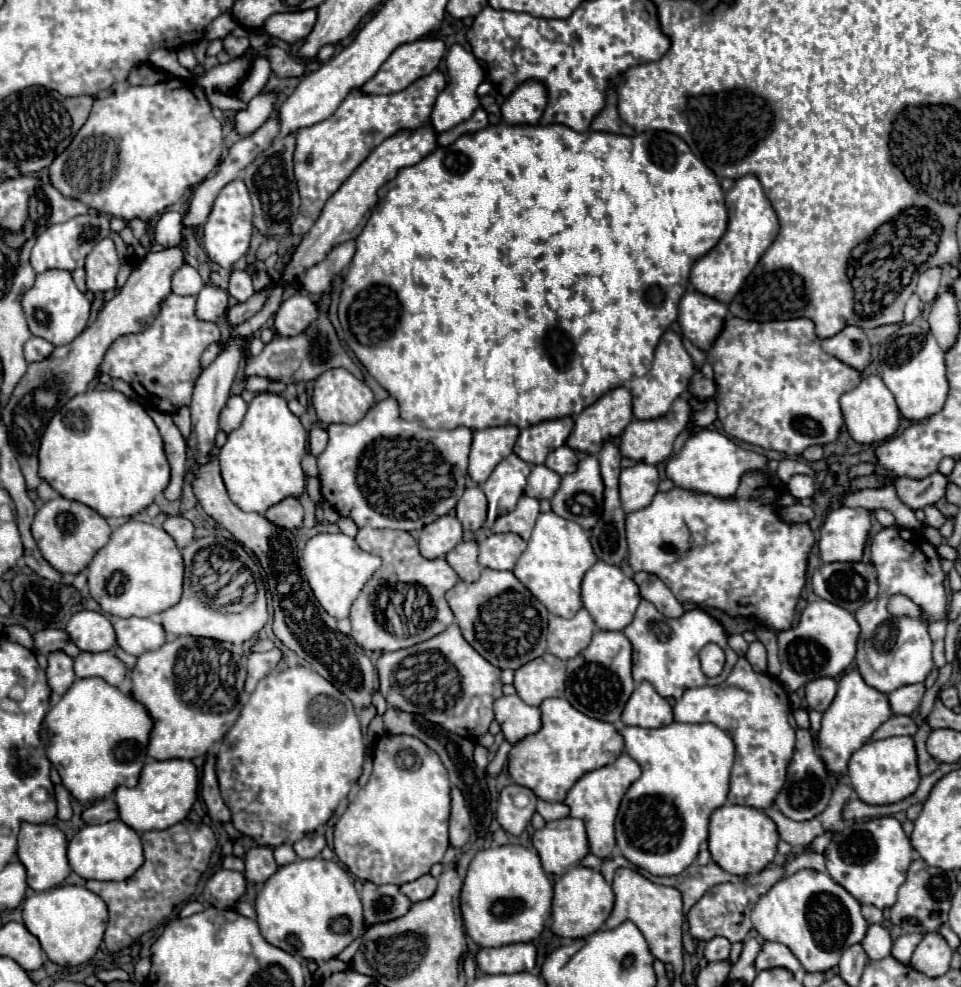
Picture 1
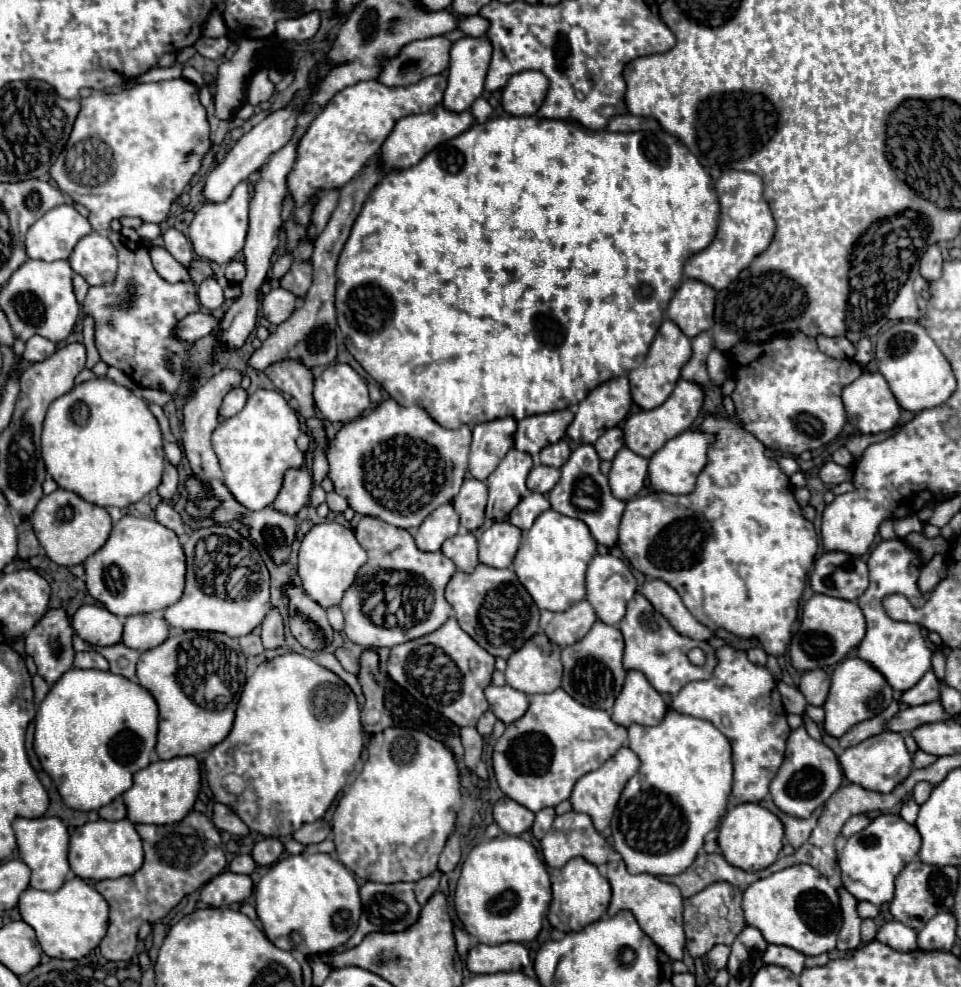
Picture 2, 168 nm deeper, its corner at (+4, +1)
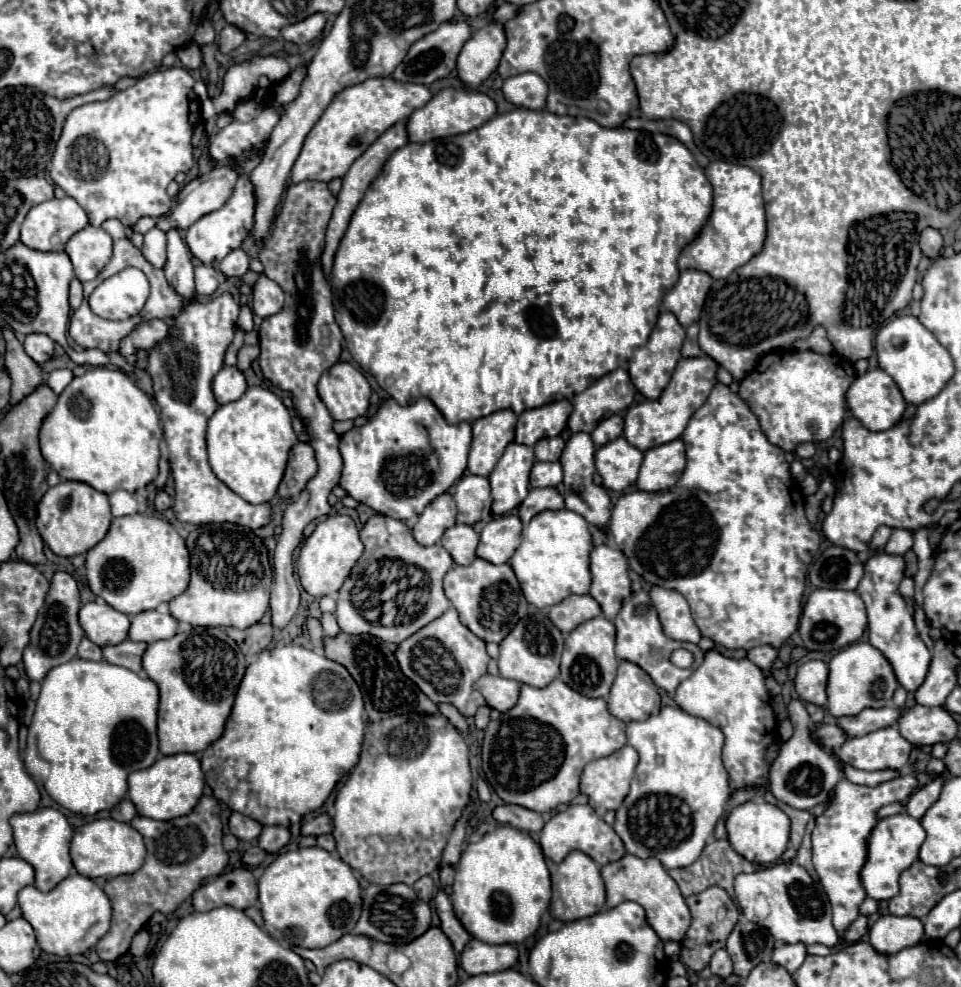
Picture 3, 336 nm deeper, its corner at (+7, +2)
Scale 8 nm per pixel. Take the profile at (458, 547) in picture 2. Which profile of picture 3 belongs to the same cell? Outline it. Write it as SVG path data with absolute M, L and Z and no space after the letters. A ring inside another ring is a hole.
M454 525L442 535L440 545L452 555L456 565L470 565L476 559L478 541L480 535L472 529L472 525Z

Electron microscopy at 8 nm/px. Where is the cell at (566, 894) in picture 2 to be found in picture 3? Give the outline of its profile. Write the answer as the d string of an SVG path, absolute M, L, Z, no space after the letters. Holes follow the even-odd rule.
M572 851L566 855L566 859L562 863L556 864L549 859L546 862L551 875L551 898L553 898L551 900L551 914L553 918L566 923L600 913L606 907L606 891L604 891L600 867L586 853Z

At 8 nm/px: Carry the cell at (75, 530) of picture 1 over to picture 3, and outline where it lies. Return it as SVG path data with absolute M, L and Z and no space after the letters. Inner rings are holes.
M64 481L56 487L50 487L38 505L38 519L36 519L38 531L44 543L56 555L62 557L74 557L92 549L96 543L104 539L110 523L112 523L112 513L110 513L108 495L96 491L94 487L82 481Z

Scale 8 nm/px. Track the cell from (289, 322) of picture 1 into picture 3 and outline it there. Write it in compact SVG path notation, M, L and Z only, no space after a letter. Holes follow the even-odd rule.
M260 275L252 287L252 311L258 317L276 315L284 305L284 293L278 283Z

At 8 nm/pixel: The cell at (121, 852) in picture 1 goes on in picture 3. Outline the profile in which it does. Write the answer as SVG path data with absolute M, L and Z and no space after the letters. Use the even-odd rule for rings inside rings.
M96 819L92 823L82 825L72 839L70 855L74 869L90 879L96 877L118 877L126 873L134 873L144 863L144 841L142 835L128 823L120 823L114 819Z

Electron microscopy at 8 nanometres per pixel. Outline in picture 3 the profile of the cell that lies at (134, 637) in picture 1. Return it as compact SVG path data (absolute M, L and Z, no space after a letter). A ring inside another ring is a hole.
M156 609L132 615L130 621L132 621L128 631L130 641L154 643L160 639L170 639L178 631L178 621L170 613L160 613Z

